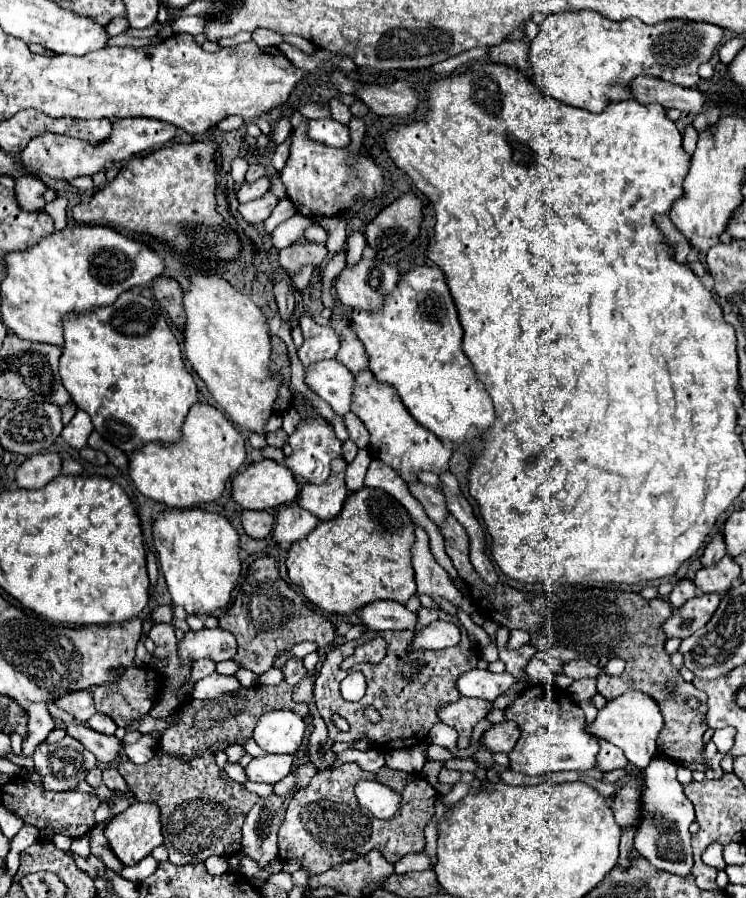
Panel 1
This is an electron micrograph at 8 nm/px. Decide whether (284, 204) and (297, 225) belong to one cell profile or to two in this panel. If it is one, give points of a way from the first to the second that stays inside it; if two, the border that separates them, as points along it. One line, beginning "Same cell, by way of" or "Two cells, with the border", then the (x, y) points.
Two cells, with the border (271, 235), (274, 233), (274, 230), (278, 228), (278, 226), (281, 223), (287, 221), (287, 219), (289, 219), (289, 217), (292, 217), (296, 212)

